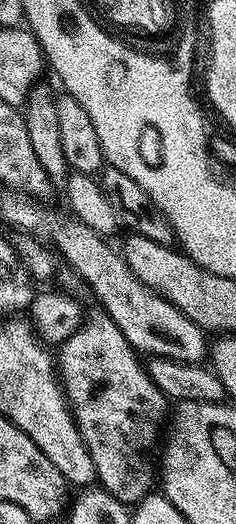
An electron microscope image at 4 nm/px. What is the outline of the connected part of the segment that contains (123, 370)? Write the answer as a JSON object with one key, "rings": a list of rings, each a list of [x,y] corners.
{"rings":[[[99,315],[90,323],[88,320],[86,327],[78,329],[68,342],[59,347],[55,357],[65,398],[73,410],[80,435],[83,439],[91,441],[92,453],[95,453],[92,462],[96,467],[98,484],[127,507],[134,506],[148,497],[154,488],[155,459],[152,459],[151,451],[169,405],[168,398],[157,388],[144,364],[139,363],[137,358],[139,357],[136,351],[117,328],[116,323],[106,315]]]}

